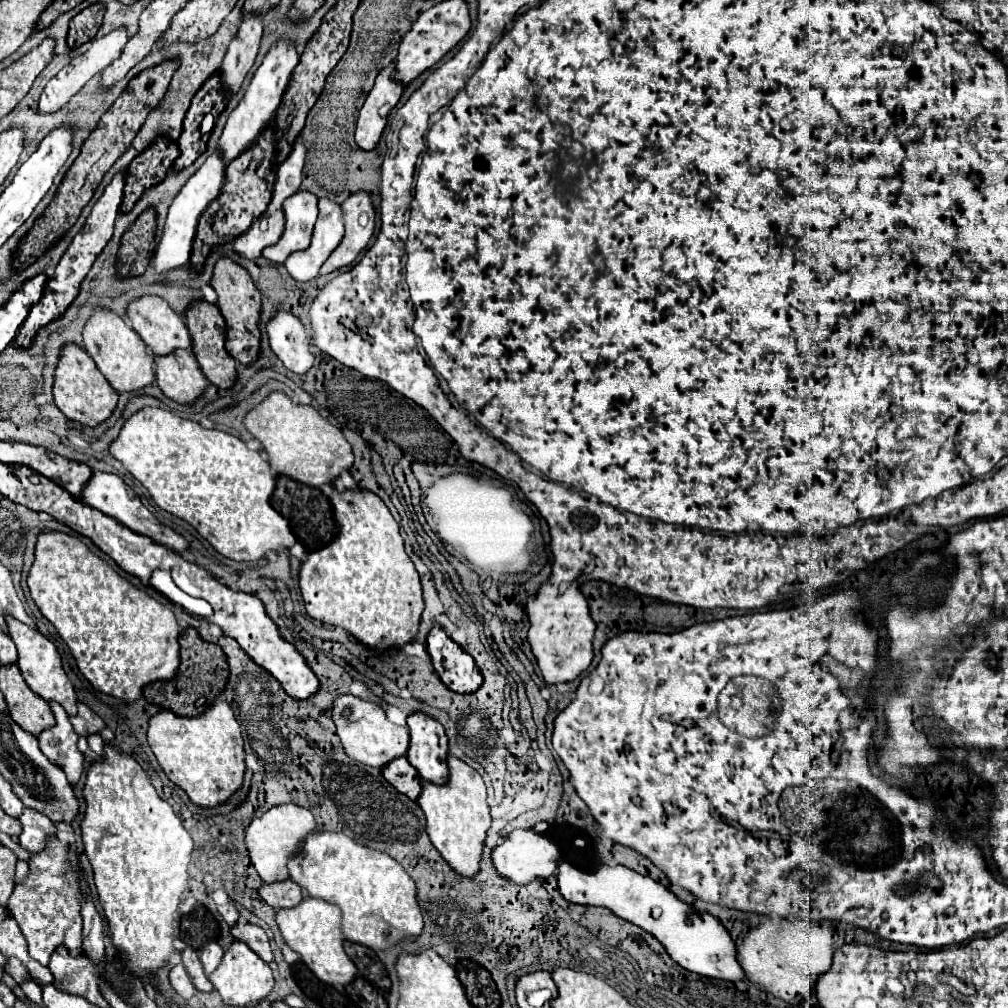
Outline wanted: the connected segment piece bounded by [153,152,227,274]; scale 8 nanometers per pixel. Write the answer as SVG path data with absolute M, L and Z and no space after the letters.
M219 152L211 154L205 164L195 172L195 176L189 178L189 182L181 188L181 192L177 194L177 198L173 200L173 204L169 206L169 214L167 214L167 222L163 228L163 234L157 242L155 248L155 260L153 260L153 268L157 274L173 270L173 268L181 268L189 262L191 258L191 250L193 250L193 240L195 240L195 232L197 232L197 222L199 216L205 212L205 208L215 200L215 196L219 196L223 180L225 180L225 166Z

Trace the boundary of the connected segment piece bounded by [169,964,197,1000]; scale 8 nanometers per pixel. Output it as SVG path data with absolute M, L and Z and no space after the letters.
M177 964L177 966L171 968L171 972L169 972L169 980L171 980L171 986L179 992L179 996L181 996L183 1000L189 1000L189 998L197 992L183 964Z

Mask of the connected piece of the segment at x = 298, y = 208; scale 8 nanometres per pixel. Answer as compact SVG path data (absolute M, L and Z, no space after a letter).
M297 192L283 202L287 218L285 232L275 246L263 250L263 256L273 264L283 264L289 254L309 248L311 232L317 220L317 198L309 192Z

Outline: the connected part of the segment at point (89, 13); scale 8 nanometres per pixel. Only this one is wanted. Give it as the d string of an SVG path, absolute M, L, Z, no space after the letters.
M95 4L91 8L85 8L79 16L75 16L69 24L69 38L67 38L67 46L73 50L89 40L95 38L101 20L103 20L103 6Z

